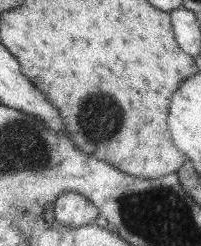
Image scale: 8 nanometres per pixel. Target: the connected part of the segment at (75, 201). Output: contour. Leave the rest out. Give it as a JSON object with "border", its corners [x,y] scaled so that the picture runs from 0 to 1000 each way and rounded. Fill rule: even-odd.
{"border":[[[328,780],[279,805],[269,854],[274,886],[308,919],[373,931],[463,911],[498,874],[488,841],[378,780]]]}

